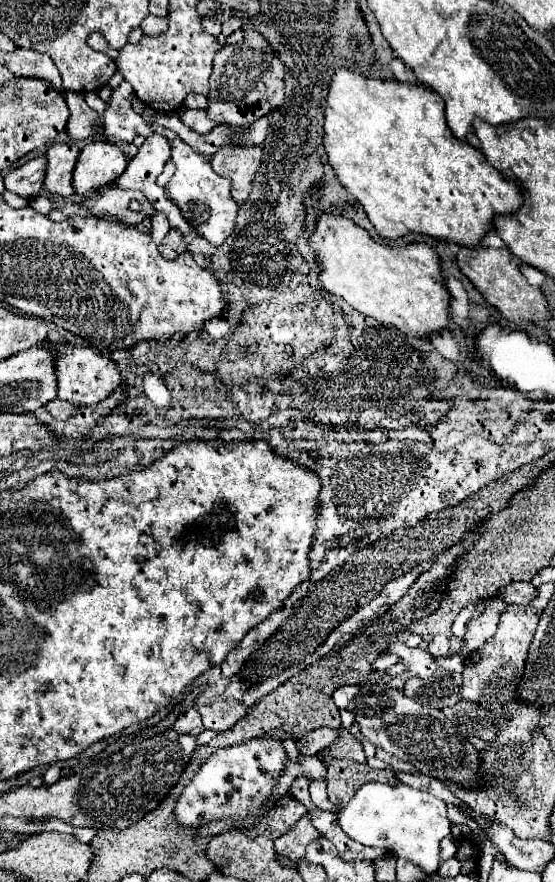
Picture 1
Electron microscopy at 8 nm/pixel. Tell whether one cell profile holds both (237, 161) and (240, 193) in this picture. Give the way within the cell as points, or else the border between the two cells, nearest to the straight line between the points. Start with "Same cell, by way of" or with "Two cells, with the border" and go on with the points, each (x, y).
Same cell, by way of (241, 175)

